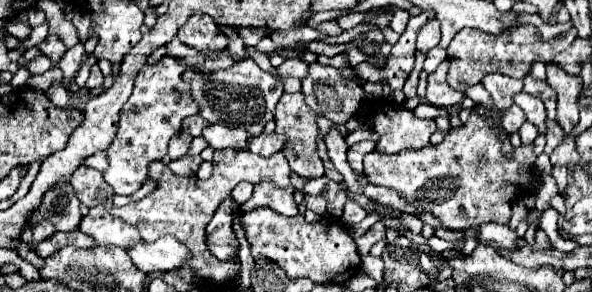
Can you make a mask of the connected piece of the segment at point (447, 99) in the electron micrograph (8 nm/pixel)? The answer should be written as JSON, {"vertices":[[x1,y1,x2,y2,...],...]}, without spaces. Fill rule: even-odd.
{"vertices":[[449,58,445,62,439,64,439,68,429,74,427,80,427,96,425,100,437,108,449,108,455,104,461,104,465,96,461,96,459,92,453,92,447,84,447,72,449,72]]}

